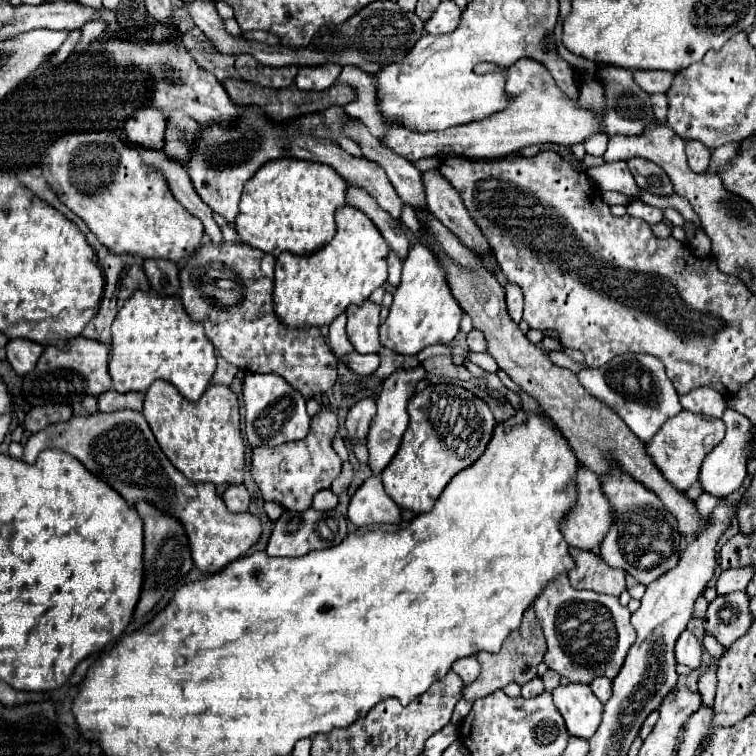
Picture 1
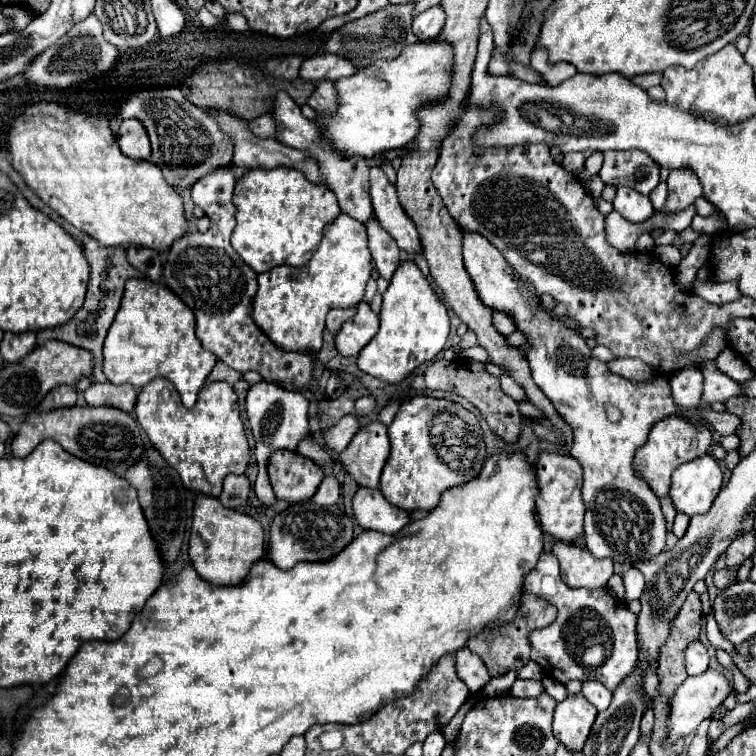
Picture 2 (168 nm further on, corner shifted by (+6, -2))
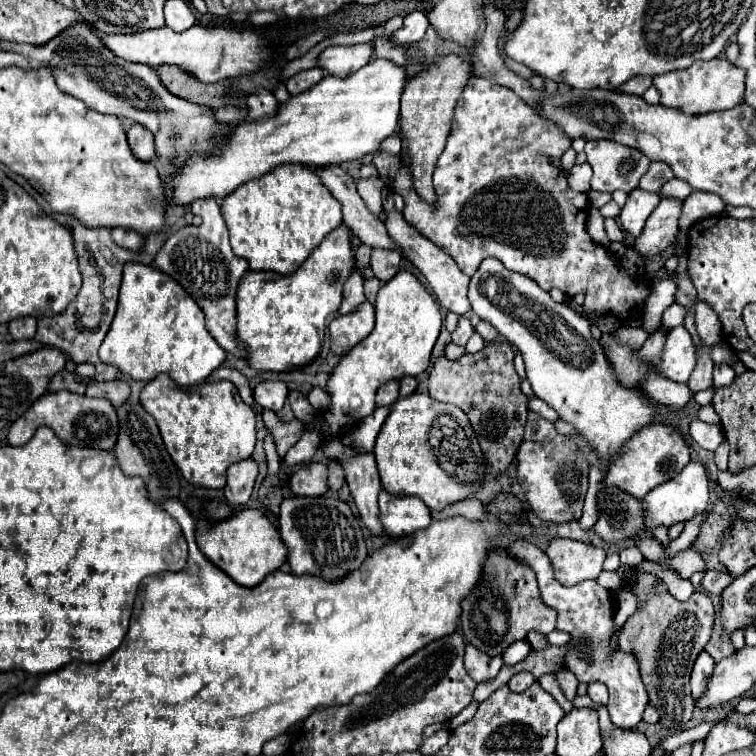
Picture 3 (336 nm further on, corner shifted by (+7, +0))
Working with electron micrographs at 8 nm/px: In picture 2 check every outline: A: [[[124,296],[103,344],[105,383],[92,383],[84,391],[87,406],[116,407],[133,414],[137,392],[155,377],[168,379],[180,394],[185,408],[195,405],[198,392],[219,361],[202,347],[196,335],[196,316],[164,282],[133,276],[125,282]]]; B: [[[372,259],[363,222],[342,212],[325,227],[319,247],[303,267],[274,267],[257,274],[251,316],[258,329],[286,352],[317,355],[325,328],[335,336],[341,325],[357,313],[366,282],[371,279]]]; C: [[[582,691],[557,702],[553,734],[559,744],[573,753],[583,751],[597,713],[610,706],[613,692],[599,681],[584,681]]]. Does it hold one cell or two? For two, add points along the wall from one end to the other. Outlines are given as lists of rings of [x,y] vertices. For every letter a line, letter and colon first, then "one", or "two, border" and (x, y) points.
A: two, border (107, 382), (109, 381), (114, 384), (126, 383), (137, 391)
B: two, border (356, 306), (334, 307), (324, 319), (325, 327)
C: two, border (581, 692), (589, 702), (598, 712)

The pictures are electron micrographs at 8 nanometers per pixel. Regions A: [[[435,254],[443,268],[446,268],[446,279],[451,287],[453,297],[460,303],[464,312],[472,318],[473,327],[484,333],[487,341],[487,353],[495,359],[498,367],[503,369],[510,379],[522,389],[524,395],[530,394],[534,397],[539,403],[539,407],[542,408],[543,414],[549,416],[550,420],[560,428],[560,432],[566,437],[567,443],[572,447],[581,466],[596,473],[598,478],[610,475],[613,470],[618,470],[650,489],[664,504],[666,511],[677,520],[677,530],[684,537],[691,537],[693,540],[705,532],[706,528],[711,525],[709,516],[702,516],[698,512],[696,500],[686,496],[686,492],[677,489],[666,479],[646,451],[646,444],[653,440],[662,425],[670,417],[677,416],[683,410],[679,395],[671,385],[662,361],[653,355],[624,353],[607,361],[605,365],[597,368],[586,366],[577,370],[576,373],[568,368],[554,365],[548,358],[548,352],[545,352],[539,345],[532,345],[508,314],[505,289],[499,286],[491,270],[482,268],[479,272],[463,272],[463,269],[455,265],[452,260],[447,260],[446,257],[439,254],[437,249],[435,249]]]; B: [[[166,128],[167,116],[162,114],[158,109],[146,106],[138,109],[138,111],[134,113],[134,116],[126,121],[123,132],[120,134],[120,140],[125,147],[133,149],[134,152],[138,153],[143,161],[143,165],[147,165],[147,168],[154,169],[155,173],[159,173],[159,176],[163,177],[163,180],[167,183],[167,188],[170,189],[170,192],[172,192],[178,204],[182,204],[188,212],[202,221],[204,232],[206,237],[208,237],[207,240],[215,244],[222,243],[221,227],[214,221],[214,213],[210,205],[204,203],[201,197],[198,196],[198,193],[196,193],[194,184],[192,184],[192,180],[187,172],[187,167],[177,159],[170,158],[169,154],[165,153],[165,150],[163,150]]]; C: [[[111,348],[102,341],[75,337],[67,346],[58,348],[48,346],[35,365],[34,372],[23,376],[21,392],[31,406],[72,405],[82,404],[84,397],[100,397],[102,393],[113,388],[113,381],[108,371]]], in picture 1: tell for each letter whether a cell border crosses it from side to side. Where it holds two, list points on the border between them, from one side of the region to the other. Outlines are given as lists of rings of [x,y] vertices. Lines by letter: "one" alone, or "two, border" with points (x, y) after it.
A: two, border (576, 373), (577, 380), (591, 396), (598, 398), (609, 406), (636, 436), (647, 443)
B: two, border (124, 131), (131, 141), (142, 144), (147, 148), (162, 149)
C: one

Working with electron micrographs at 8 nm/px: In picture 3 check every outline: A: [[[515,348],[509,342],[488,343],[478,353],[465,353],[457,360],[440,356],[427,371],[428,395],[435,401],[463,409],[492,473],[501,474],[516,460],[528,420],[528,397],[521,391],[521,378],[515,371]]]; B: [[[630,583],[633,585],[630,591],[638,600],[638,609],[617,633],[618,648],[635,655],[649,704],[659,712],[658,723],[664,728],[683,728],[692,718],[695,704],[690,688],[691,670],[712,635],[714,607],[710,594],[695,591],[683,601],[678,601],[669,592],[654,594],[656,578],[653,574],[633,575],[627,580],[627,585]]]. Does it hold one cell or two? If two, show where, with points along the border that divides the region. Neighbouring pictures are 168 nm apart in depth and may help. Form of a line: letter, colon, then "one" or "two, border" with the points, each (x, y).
A: one
B: one

